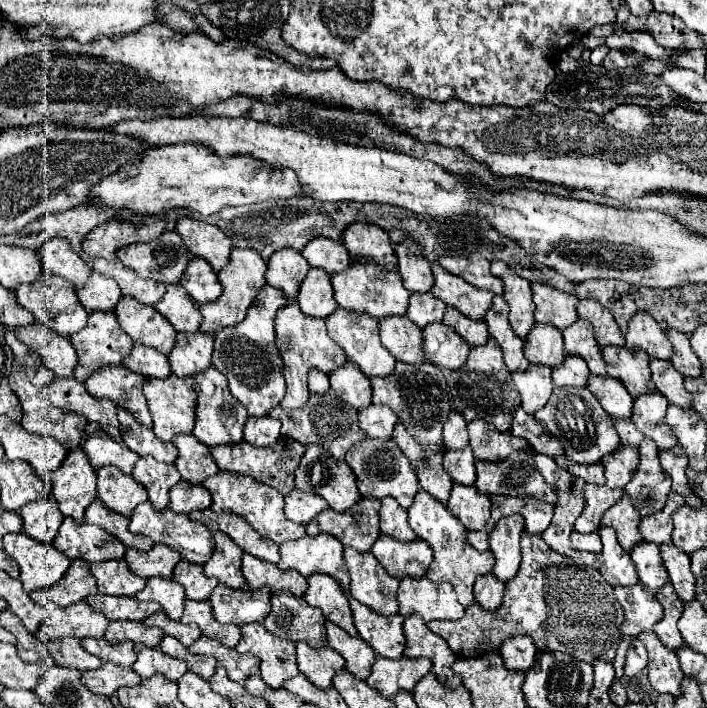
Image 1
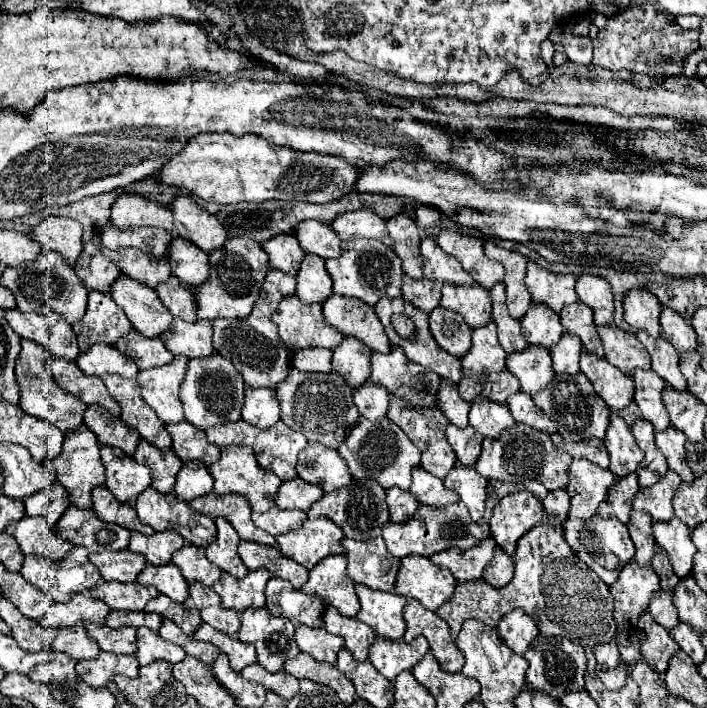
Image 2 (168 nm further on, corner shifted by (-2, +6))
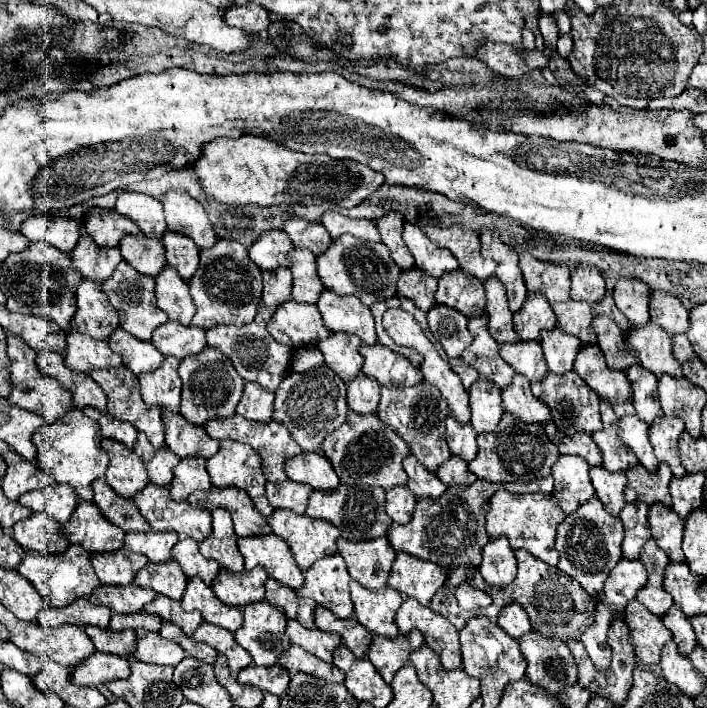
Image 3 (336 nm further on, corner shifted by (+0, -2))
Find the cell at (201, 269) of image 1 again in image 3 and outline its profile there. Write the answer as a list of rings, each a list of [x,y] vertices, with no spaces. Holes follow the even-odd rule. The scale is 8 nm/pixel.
[[[165,231],[163,247],[165,247],[167,265],[177,269],[181,279],[189,281],[199,267],[199,249],[197,249],[197,245],[181,233]]]

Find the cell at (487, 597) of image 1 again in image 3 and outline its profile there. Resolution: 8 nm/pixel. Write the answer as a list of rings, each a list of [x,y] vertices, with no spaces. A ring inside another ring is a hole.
[[[505,537],[493,539],[483,547],[483,563],[479,573],[483,575],[485,583],[495,589],[503,589],[515,579],[517,561]]]

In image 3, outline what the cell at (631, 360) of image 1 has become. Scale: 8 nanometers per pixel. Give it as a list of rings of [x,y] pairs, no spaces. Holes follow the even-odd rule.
[[[597,315],[593,319],[595,335],[599,337],[599,347],[607,359],[607,365],[617,371],[627,371],[631,365],[637,363],[637,355],[627,351],[623,331],[617,327],[617,323],[605,315]]]

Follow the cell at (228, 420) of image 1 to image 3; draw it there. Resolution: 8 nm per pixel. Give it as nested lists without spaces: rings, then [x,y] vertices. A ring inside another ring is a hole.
[[[207,347],[197,355],[185,357],[179,365],[179,377],[183,379],[181,415],[189,423],[203,427],[209,419],[227,419],[235,413],[235,407],[243,395],[245,381],[239,377],[239,373],[219,349]]]

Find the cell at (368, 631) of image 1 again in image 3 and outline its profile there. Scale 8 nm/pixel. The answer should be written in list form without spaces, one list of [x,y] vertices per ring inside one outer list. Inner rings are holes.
[[[351,581],[351,601],[355,605],[357,621],[373,635],[383,635],[391,639],[399,635],[399,629],[395,625],[395,613],[401,607],[403,597],[397,591],[385,589],[373,593]]]

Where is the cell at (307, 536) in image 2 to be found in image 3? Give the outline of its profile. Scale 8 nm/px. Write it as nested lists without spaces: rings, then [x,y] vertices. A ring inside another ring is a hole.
[[[275,509],[269,525],[273,527],[273,533],[289,545],[301,571],[307,571],[317,559],[337,553],[335,541],[341,533],[329,521]]]

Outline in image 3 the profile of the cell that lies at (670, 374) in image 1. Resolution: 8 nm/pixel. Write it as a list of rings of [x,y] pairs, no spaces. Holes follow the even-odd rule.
[[[655,323],[629,329],[625,339],[627,339],[627,349],[637,351],[637,357],[647,371],[655,373],[657,377],[661,375],[683,377],[681,367],[673,357],[671,337],[665,331],[661,331],[661,327],[657,327]]]

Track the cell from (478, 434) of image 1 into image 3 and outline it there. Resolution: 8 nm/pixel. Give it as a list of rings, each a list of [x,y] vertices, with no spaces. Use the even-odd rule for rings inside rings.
[[[477,379],[469,389],[471,425],[477,433],[491,433],[503,417],[501,391],[487,379]]]

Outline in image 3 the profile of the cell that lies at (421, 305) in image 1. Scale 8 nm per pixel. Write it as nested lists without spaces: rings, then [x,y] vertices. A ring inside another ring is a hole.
[[[419,269],[403,271],[397,281],[397,295],[411,299],[421,311],[429,311],[435,305],[437,279],[421,273]]]

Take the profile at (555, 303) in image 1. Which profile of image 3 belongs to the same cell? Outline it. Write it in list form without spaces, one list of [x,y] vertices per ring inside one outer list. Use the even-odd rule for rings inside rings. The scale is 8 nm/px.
[[[529,251],[519,253],[519,265],[525,277],[525,285],[529,293],[541,293],[547,297],[551,305],[569,301],[569,267],[567,265],[553,265],[535,259]]]

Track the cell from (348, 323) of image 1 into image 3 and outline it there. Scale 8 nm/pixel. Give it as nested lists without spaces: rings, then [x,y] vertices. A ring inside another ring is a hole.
[[[325,289],[317,301],[317,309],[323,317],[323,325],[329,331],[355,333],[365,345],[377,343],[373,315],[355,295],[337,295]]]

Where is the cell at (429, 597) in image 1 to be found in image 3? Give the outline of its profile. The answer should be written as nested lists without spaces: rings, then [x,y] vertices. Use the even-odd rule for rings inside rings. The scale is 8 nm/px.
[[[397,553],[389,575],[389,587],[399,591],[403,597],[417,599],[423,607],[427,607],[433,595],[443,587],[447,575],[437,563],[417,559],[407,553]]]

